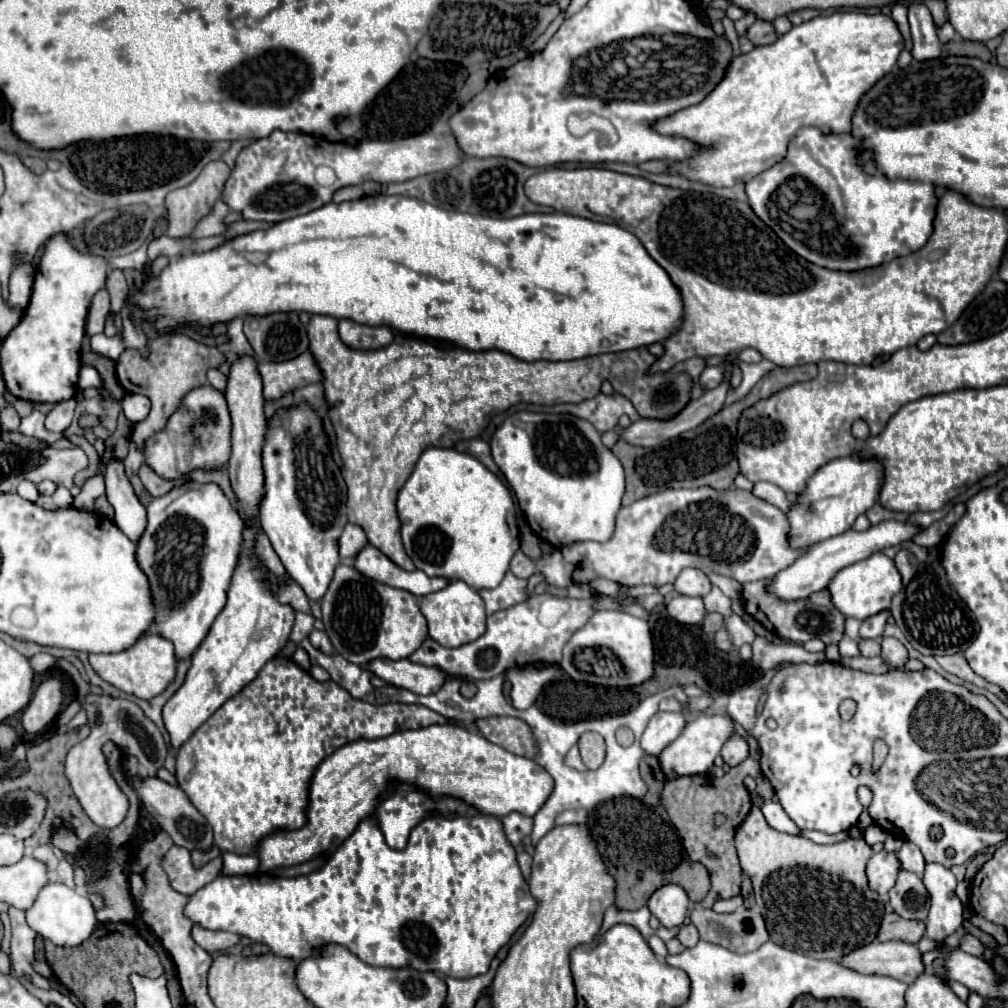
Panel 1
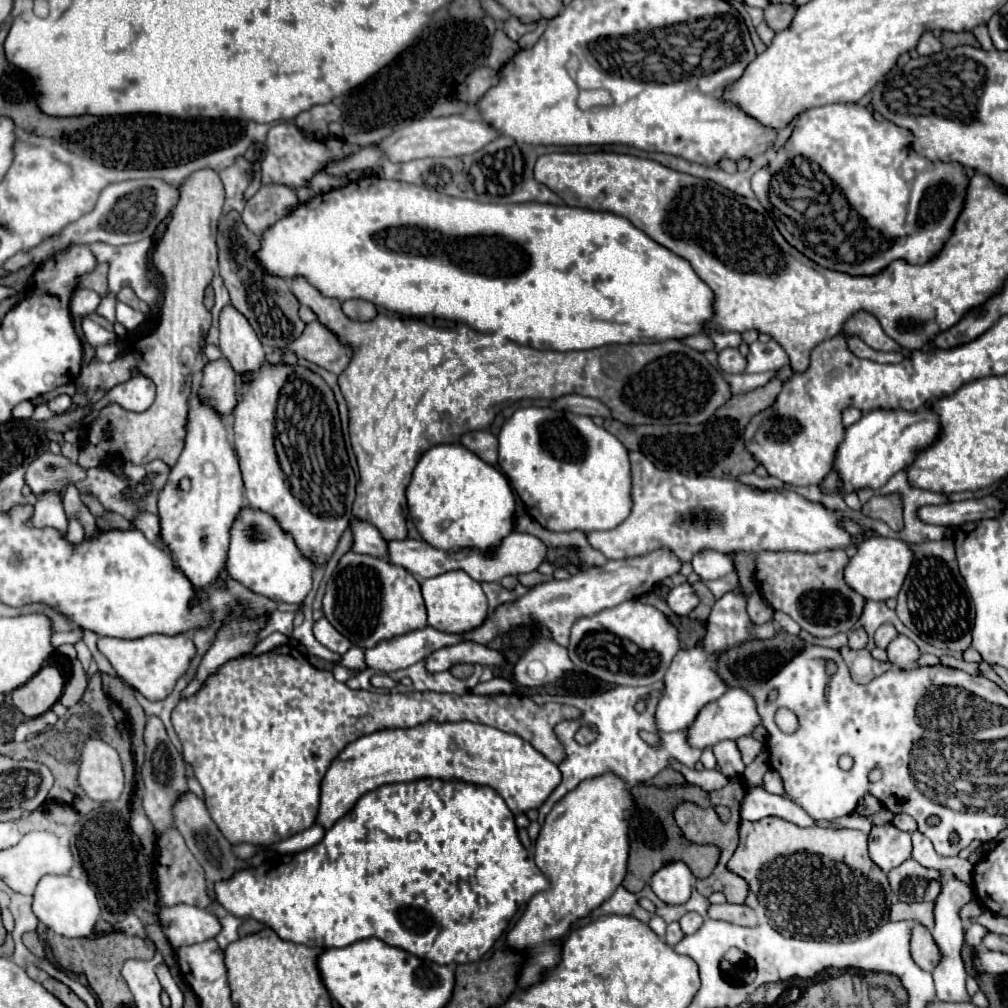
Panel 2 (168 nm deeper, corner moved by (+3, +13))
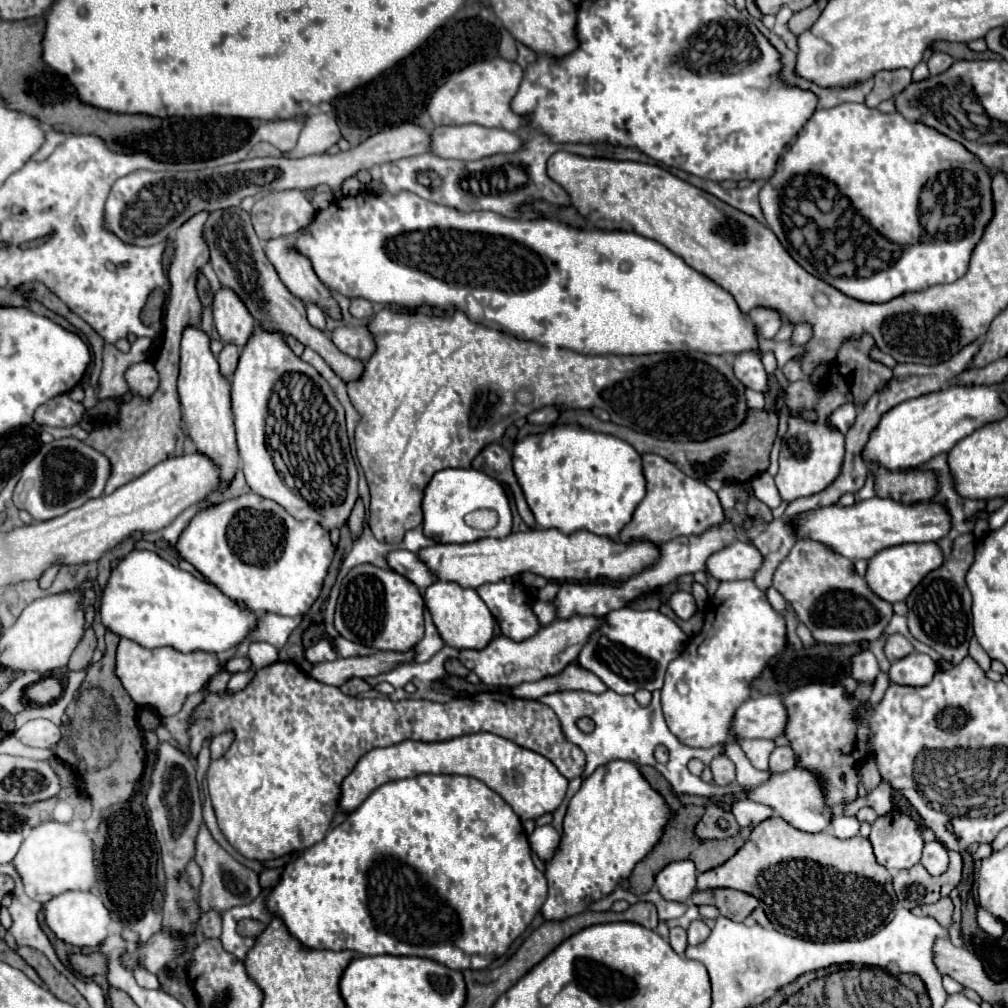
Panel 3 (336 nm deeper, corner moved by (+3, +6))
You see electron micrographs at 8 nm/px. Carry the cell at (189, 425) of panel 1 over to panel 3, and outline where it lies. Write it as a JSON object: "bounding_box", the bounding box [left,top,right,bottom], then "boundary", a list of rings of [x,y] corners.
{"bounding_box":[218,345,240,377],"boundary":[[[224,345],[224,349],[218,355],[220,373],[224,373],[224,377],[232,377],[232,373],[236,371],[238,359],[240,359],[240,349],[236,345]]]}

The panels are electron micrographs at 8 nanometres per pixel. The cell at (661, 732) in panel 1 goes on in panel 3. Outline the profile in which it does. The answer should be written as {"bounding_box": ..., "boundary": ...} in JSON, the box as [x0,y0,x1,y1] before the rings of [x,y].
{"bounding_box":[662,579,786,747],"boundary":[[[752,579],[724,581],[714,593],[706,611],[704,627],[698,635],[690,639],[686,649],[668,665],[666,681],[662,687],[662,707],[670,731],[686,745],[692,747],[712,747],[718,743],[730,743],[730,721],[734,711],[750,695],[750,681],[758,677],[770,657],[780,653],[786,645],[786,623],[778,615],[764,593],[754,585]]]}

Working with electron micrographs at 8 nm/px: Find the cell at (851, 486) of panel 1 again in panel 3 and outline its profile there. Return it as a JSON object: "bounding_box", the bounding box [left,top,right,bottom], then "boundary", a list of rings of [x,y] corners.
{"bounding_box":[862,387,1006,469],"boundary":[[[948,387],[936,393],[928,393],[916,399],[908,399],[888,413],[882,415],[880,423],[872,429],[864,449],[862,459],[872,465],[884,465],[884,469],[916,469],[922,463],[930,461],[938,453],[948,453],[958,441],[968,437],[974,429],[984,423],[1002,419],[1006,407],[1000,403],[1000,387]]]}

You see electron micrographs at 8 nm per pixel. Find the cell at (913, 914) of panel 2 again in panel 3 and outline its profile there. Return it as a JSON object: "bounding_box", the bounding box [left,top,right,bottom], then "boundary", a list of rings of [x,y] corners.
{"bounding_box":[914,897,954,927],"boundary":[[[944,897],[944,899],[940,899],[938,903],[922,905],[922,907],[914,909],[914,913],[916,913],[916,915],[924,915],[924,917],[932,917],[932,919],[936,919],[940,925],[948,927],[948,925],[950,925],[950,917],[952,917],[952,909],[954,909],[952,901],[950,901],[948,897]]]}

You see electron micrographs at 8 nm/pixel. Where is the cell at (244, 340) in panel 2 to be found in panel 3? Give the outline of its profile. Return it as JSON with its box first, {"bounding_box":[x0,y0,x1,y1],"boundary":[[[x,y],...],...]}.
{"bounding_box":[212,287,254,349],"boundary":[[[222,287],[214,295],[212,311],[214,311],[214,325],[222,343],[236,345],[240,349],[248,345],[254,333],[254,319],[234,291]]]}

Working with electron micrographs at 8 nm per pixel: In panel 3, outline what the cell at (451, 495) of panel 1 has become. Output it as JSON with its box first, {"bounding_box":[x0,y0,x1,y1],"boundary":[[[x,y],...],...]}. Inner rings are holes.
{"bounding_box":[422,469,512,543],"boundary":[[[442,469],[432,475],[422,497],[424,535],[434,543],[472,543],[484,537],[506,537],[512,531],[512,511],[502,485],[478,469]],[[476,509],[492,509],[498,513],[498,525],[490,531],[472,529],[464,523],[464,515]]]}

